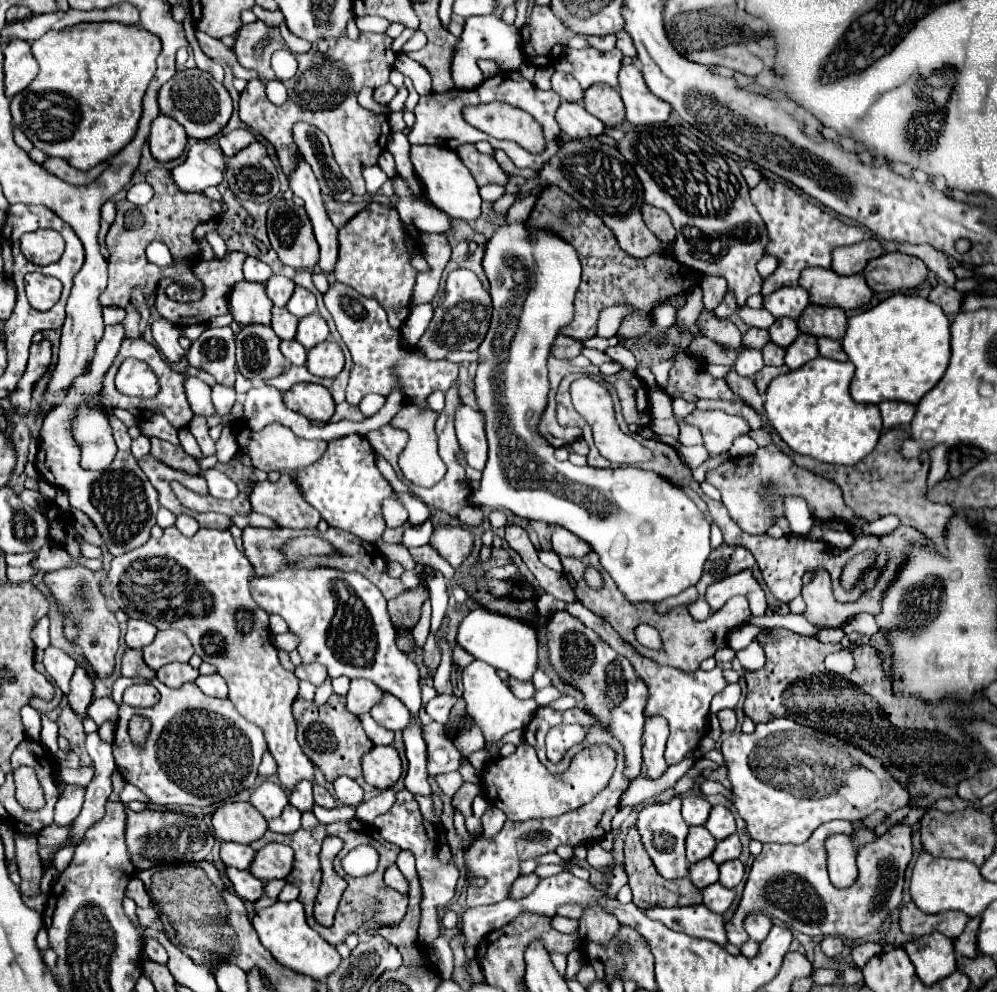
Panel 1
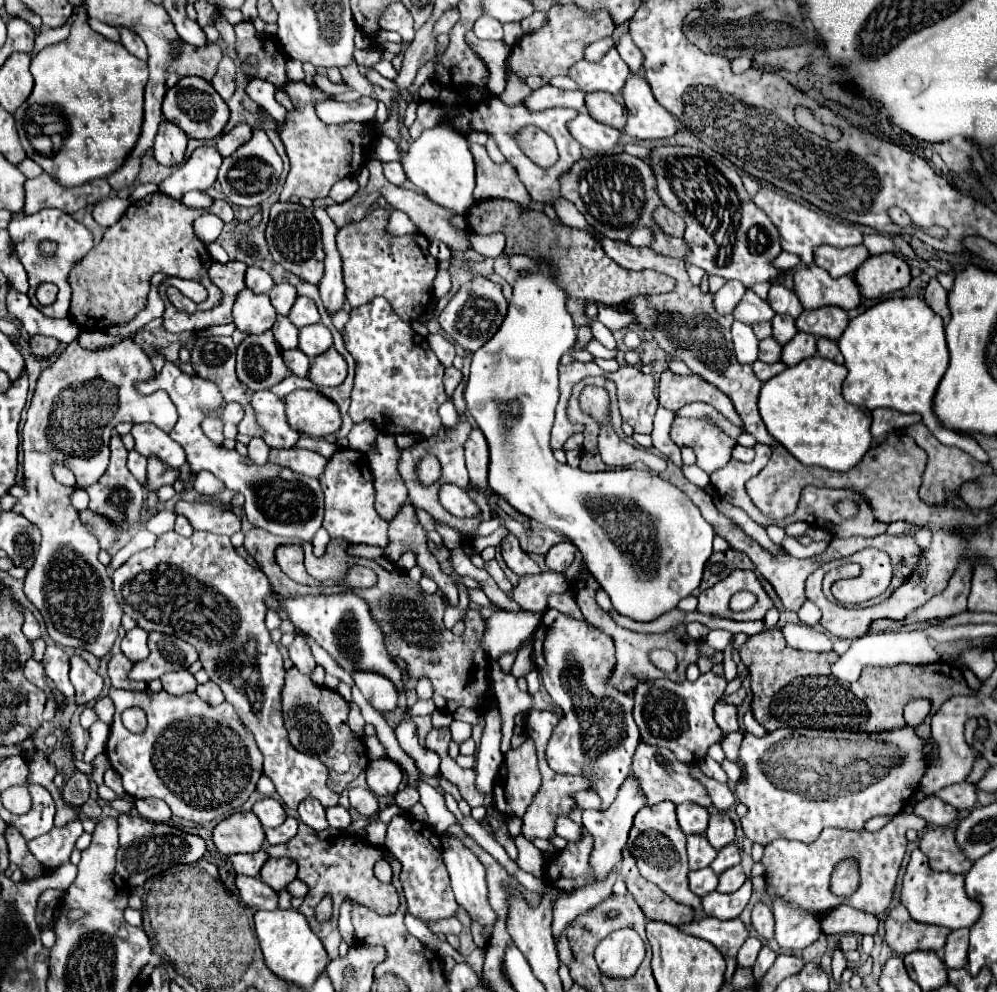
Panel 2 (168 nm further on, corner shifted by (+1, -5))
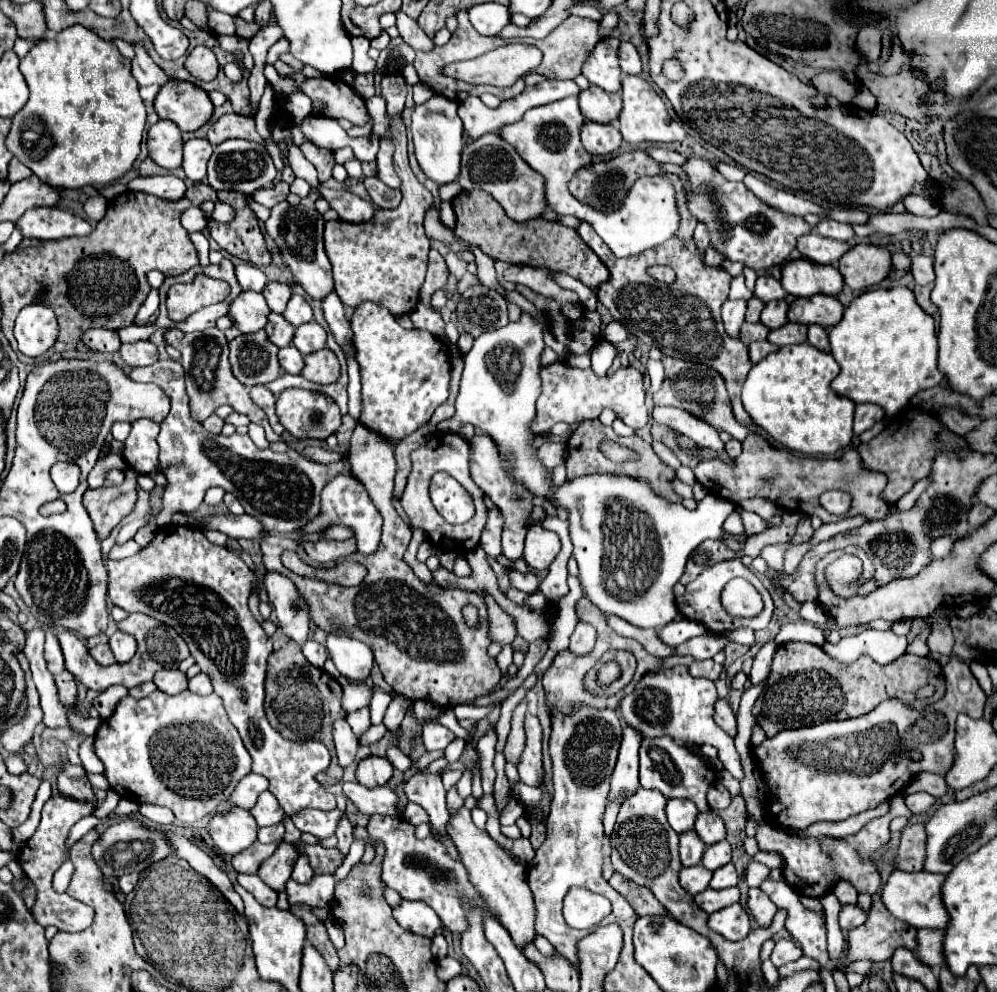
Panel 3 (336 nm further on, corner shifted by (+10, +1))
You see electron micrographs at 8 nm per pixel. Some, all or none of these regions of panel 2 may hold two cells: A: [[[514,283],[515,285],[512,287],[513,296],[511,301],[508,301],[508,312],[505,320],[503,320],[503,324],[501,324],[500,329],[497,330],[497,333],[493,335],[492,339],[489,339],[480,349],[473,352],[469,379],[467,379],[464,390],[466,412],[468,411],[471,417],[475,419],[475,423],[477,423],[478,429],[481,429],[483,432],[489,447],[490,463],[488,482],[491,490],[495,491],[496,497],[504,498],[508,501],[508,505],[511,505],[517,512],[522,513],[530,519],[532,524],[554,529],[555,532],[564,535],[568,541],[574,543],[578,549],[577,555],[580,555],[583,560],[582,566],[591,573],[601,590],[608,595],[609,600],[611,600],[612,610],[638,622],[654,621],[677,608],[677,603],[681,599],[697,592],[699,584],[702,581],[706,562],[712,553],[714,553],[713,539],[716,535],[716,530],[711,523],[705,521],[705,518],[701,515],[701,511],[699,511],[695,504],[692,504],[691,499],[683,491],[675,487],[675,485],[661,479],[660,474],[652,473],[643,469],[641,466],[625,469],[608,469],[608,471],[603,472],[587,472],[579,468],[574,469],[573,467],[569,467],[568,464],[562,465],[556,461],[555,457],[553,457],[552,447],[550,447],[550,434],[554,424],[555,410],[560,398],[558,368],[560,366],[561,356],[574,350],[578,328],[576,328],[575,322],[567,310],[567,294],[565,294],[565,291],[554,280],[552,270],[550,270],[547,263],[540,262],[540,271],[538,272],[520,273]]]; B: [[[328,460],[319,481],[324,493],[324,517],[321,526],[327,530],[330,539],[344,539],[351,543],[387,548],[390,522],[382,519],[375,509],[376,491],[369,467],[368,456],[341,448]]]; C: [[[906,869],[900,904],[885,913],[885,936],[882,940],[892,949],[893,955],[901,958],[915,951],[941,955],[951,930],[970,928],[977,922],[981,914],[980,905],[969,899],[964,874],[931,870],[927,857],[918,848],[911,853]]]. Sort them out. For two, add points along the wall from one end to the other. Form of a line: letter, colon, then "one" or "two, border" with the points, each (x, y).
A: one
B: one
C: two, border (899, 904), (918, 922), (943, 926), (950, 930)

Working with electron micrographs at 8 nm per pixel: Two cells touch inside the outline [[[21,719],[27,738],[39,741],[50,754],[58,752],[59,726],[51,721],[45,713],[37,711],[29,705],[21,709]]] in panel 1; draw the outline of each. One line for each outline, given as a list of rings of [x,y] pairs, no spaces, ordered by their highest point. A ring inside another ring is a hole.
[[[24,705],[21,709],[21,719],[27,738],[35,741],[41,740],[40,730],[42,730],[42,725],[40,723],[39,711],[29,705]]]
[[[39,712],[40,723],[42,725],[42,730],[40,730],[40,739],[39,742],[42,746],[46,747],[46,750],[50,754],[54,755],[58,752],[58,736],[59,736],[59,726],[54,721],[51,721],[45,713]]]

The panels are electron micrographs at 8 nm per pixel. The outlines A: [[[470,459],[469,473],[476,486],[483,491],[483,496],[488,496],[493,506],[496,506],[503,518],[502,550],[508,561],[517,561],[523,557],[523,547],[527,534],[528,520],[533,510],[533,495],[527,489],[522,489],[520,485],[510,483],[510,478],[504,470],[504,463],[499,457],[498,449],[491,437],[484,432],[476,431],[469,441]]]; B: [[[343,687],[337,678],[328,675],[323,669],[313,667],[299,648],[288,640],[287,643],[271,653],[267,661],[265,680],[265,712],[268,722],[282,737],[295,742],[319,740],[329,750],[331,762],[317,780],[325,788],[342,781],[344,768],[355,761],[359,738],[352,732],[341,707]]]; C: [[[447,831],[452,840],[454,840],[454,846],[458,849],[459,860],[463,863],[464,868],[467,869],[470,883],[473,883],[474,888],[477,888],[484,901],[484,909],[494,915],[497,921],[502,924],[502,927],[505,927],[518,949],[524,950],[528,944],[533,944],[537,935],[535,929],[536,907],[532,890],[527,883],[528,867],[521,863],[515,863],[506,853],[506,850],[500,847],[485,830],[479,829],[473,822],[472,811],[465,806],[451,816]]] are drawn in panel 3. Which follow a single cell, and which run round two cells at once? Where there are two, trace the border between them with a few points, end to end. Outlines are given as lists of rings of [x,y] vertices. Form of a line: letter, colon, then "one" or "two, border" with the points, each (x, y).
A: one
B: two, border (344, 718), (340, 717), (332, 725), (334, 753), (337, 762), (343, 768)
C: one

